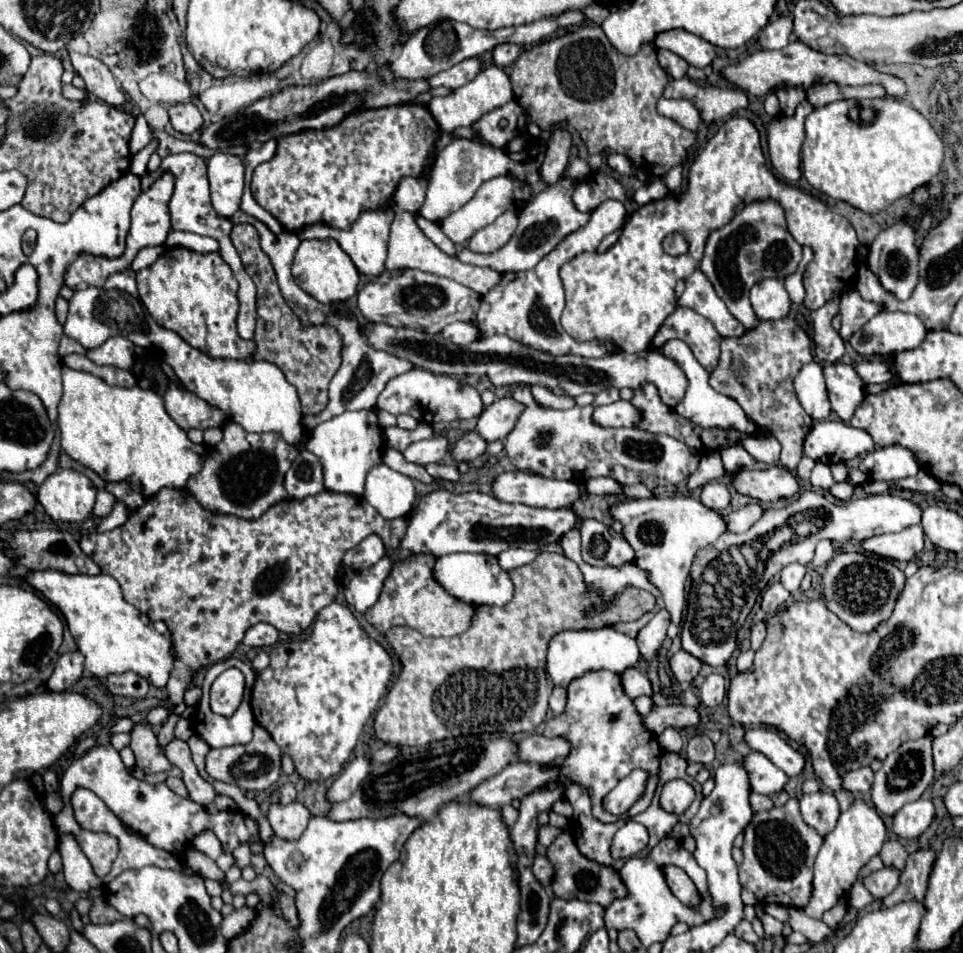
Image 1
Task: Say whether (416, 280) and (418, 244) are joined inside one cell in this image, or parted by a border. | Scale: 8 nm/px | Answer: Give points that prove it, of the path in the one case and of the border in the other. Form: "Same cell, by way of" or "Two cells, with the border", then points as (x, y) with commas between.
Two cells, with the border (386, 271), (422, 270), (423, 272), (455, 280), (455, 282), (463, 286), (472, 288), (482, 297)

